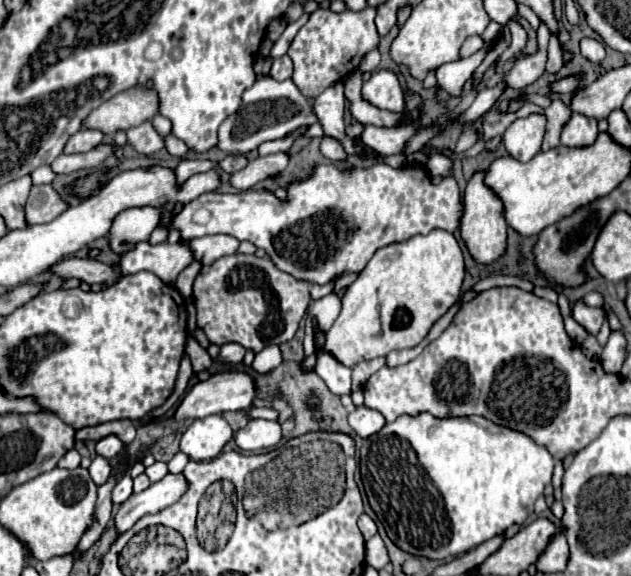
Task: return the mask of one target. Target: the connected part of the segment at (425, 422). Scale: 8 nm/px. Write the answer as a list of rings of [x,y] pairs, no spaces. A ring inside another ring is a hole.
[[[420,412],[418,416],[404,414],[398,420],[386,424],[374,436],[368,436],[360,448],[360,474],[362,474],[366,494],[368,494],[368,502],[370,502],[372,510],[376,512],[376,516],[380,518],[380,522],[384,524],[388,538],[400,550],[414,554],[414,556],[426,556],[432,560],[444,560],[448,556],[462,556],[462,554],[470,552],[472,548],[476,548],[478,544],[490,540],[492,536],[506,532],[512,524],[524,524],[526,518],[530,516],[530,512],[534,510],[534,502],[544,494],[546,484],[552,480],[552,470],[554,470],[554,458],[550,456],[550,452],[546,448],[538,446],[534,440],[530,440],[530,436],[526,436],[522,432],[514,432],[506,426],[498,426],[492,420],[486,420],[484,416],[436,418],[436,416],[430,416],[428,412]]]

